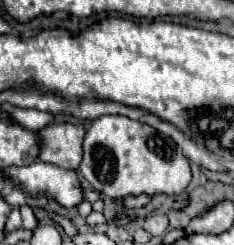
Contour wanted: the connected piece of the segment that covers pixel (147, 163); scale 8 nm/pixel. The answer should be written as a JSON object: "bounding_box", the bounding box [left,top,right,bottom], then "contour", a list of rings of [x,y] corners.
{"bounding_box":[78,115,192,199],"contour":[[[124,115],[94,119],[84,137],[84,159],[78,169],[96,191],[112,199],[126,199],[130,195],[154,197],[160,193],[182,195],[192,181],[190,161],[172,137]]]}

